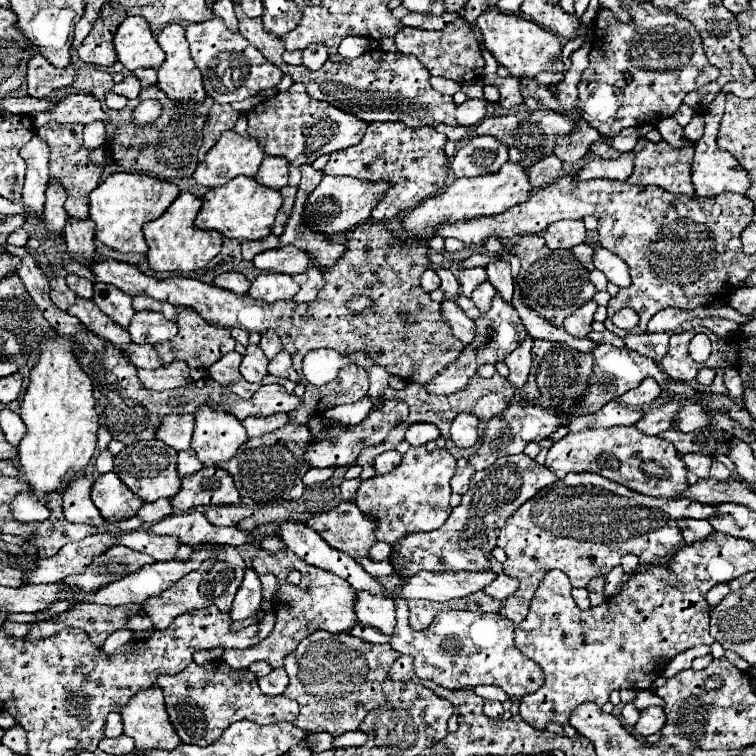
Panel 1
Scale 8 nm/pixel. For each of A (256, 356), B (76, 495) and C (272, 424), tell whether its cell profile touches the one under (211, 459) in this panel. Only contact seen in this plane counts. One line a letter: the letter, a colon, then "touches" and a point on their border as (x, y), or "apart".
A: apart
B: apart
C: touches (245, 429)

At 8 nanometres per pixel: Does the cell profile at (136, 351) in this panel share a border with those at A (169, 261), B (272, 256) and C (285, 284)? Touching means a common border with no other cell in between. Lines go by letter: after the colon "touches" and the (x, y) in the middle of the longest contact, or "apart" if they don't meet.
A: apart
B: apart
C: apart

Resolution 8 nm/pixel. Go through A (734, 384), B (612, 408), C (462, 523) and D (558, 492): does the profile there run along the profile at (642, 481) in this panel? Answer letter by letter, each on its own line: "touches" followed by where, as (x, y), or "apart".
A: apart
B: touches (601, 427)
C: touches (551, 470)
D: touches (621, 484)

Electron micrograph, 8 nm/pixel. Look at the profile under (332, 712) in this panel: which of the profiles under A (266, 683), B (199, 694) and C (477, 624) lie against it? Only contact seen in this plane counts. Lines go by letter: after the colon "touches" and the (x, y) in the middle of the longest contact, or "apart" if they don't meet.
A: touches (288, 679)
B: touches (296, 703)
C: touches (395, 649)

